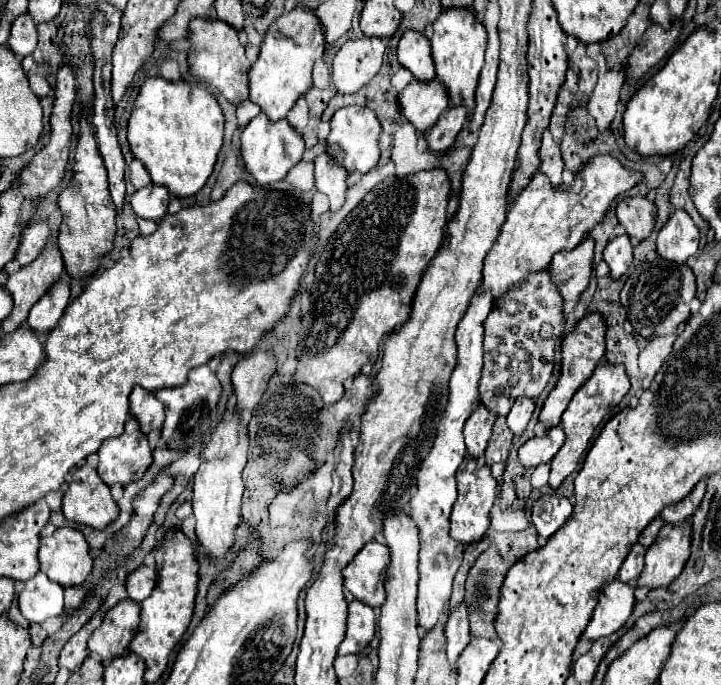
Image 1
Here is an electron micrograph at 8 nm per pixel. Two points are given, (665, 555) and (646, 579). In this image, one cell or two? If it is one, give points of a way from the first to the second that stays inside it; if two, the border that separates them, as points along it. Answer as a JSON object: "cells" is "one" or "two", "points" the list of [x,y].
{"cells":"one","points":[[653,577]]}

